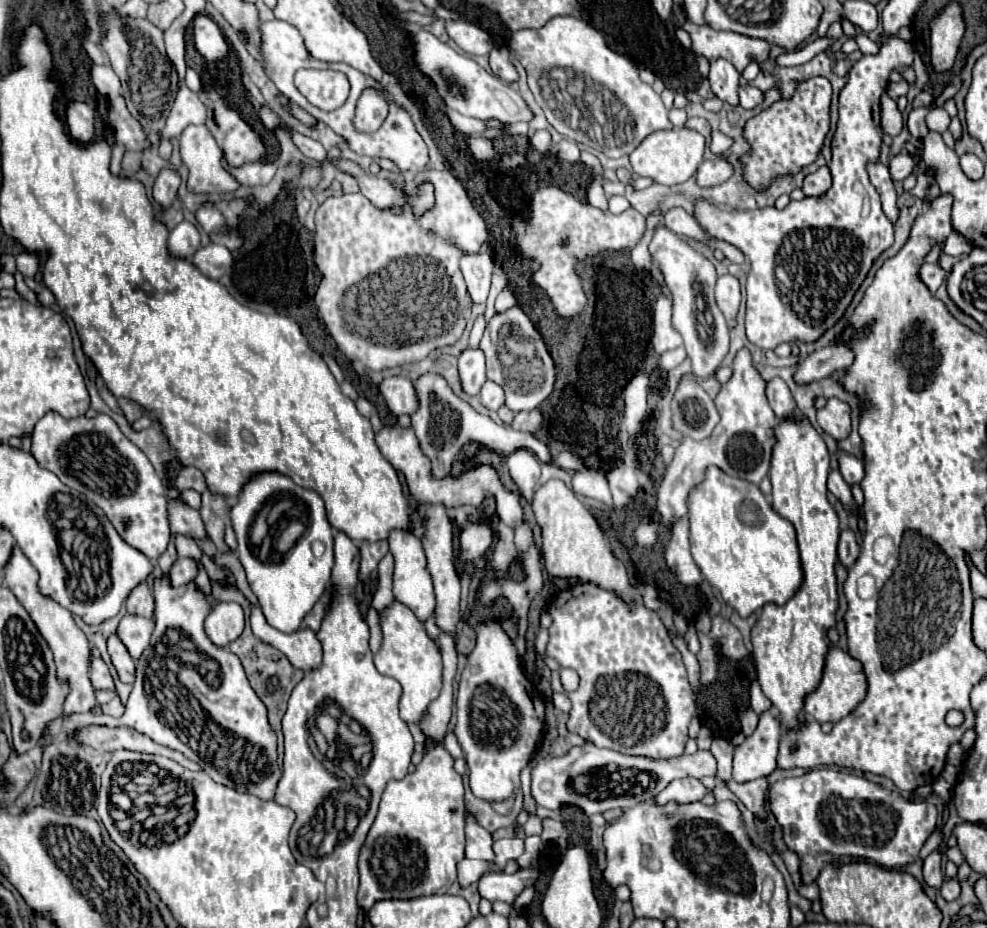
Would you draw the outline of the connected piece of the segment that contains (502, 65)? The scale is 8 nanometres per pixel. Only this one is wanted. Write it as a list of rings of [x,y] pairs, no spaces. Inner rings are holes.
[[[498,47],[490,51],[490,69],[504,81],[514,83],[518,79],[518,73],[510,63],[510,51],[506,47]]]

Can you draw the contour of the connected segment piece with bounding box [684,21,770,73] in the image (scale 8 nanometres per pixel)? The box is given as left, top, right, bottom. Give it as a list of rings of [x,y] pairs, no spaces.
[[[690,21],[684,23],[684,29],[692,37],[694,55],[702,55],[708,61],[726,59],[740,73],[748,63],[756,61],[760,65],[770,57],[770,43],[766,39],[756,39],[734,31],[716,31],[710,25],[698,27]]]

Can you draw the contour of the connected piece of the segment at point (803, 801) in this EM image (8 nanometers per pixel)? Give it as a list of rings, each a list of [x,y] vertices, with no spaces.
[[[816,769],[802,777],[776,781],[770,789],[772,813],[782,827],[782,837],[792,851],[802,859],[802,879],[810,883],[818,877],[822,865],[838,861],[840,857],[854,857],[874,861],[886,869],[898,869],[918,859],[922,845],[936,829],[936,807],[928,801],[906,801],[898,791],[886,791],[884,787],[856,775]]]

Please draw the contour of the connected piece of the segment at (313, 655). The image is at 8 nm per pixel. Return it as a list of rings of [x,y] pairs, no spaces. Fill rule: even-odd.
[[[252,607],[250,623],[252,623],[252,633],[258,639],[262,639],[264,643],[282,651],[294,667],[298,667],[302,671],[310,671],[310,669],[314,669],[314,665],[318,665],[318,657],[322,655],[320,653],[322,647],[318,645],[316,633],[312,629],[304,627],[304,629],[294,631],[290,635],[280,633],[268,625],[260,607]]]

